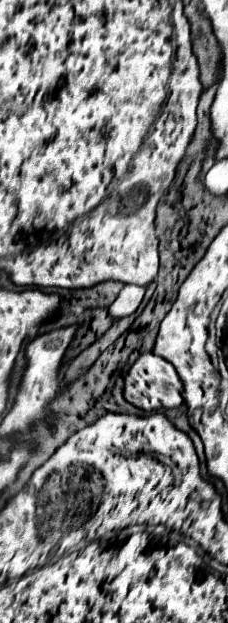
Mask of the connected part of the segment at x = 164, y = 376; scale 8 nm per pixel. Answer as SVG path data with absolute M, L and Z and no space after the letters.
M154 353L140 355L124 379L124 399L142 411L180 407L180 389L176 369Z

